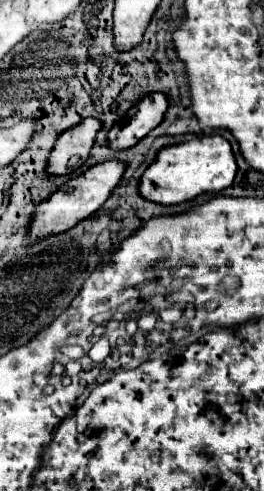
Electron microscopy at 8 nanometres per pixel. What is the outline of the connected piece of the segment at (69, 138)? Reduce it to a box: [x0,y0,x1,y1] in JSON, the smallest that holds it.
[46,119,100,175]

